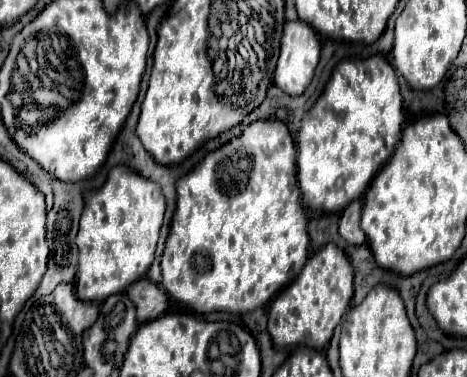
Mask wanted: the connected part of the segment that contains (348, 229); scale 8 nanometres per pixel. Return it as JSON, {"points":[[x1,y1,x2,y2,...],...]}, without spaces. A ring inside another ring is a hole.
{"points":[[351,202,339,220,339,234,345,238,345,242,353,244,353,246,363,246,367,244,365,232,359,226,361,222,361,202]]}

